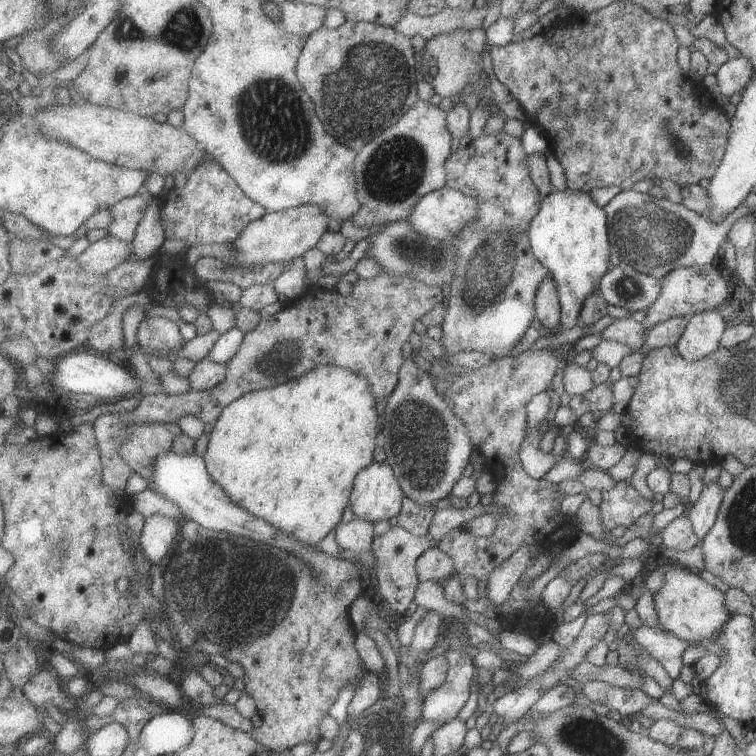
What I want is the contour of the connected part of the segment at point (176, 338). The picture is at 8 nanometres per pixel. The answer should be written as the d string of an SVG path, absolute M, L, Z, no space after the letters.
M145 317L139 325L138 337L140 345L147 353L162 354L167 349L179 346L183 334L173 320L166 317Z

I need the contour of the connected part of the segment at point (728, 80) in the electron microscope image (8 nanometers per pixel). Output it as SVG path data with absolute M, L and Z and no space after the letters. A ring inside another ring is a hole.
M740 54L732 60L727 59L718 66L714 74L718 91L727 98L733 96L747 84L747 81L752 77L751 72L751 63L743 55Z

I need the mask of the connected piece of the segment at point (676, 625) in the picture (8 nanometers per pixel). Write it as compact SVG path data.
M665 563L661 568L664 576L663 585L652 596L661 629L672 632L678 639L687 643L707 641L730 617L725 606L724 594L701 579L694 571Z

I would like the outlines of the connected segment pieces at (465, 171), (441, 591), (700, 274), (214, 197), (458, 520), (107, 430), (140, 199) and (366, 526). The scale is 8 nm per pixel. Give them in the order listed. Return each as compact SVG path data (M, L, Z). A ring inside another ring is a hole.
M504 130L498 133L482 134L465 146L459 146L446 160L448 187L475 197L480 204L480 214L475 223L468 225L456 235L454 240L458 250L456 279L452 282L448 300L445 322L442 328L442 339L439 344L444 347L442 359L460 352L479 351L488 355L503 356L509 354L525 336L527 328L534 326L536 320L536 296L540 280L549 275L548 269L537 262L530 239L532 220L540 210L542 198L532 179L532 164L525 152L520 138L507 134ZM495 198L497 206L505 208L501 224L495 225Z
M420 581L415 602L429 611L440 612L445 618L461 613L461 608L447 598L443 582Z
M710 264L673 269L659 282L661 283L659 296L645 310L646 317L642 321L644 332L647 332L655 323L671 317L691 316L695 313L717 309L732 292L731 287L723 280L717 268L713 268Z
M208 156L200 167L191 172L188 183L177 188L173 186L162 198L162 214L166 220L166 236L169 239L183 239L194 243L230 243L254 220L268 213L268 209L251 200L244 189L218 161Z
M479 502L471 508L452 506L449 509L439 509L434 514L428 535L436 543L439 543L451 530L463 526L466 522L481 514L483 514L483 505Z
M381 271L375 278L369 280L358 279L354 283L353 291L345 296L339 294L335 288L325 289L311 285L301 298L286 303L278 313L264 317L255 330L246 334L238 356L227 362L227 378L215 388L208 391L189 391L181 395L149 394L143 396L139 405L131 411L99 415L94 422L94 429L104 464L104 483L111 487L116 495L128 496L125 486L134 470L123 459L120 448L128 442L132 425L179 423L181 419L189 415L199 417L204 423L217 422L224 408L242 396L299 378L319 364L337 365L363 373L372 382L372 391L376 398L383 398L383 396L389 398L400 379L400 370L405 360L404 347L413 332L413 324L443 302L441 287L422 283L415 277L397 276L385 271Z
M141 190L135 196L124 198L112 208L114 221L107 229L109 234L117 235L121 240L133 243L144 214L156 198L148 191Z
M359 517L346 523L339 523L335 534L337 543L351 557L359 556L363 551L371 551L376 537L373 523L361 520Z

